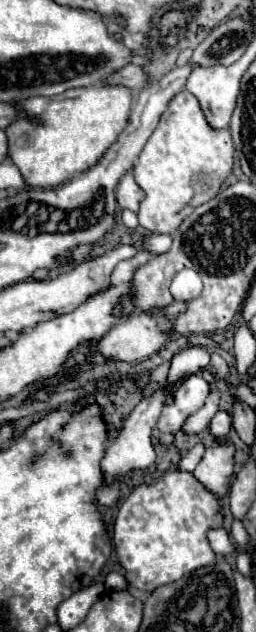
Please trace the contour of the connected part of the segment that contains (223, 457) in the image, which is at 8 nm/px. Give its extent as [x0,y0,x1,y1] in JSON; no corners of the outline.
[194,441,236,499]

